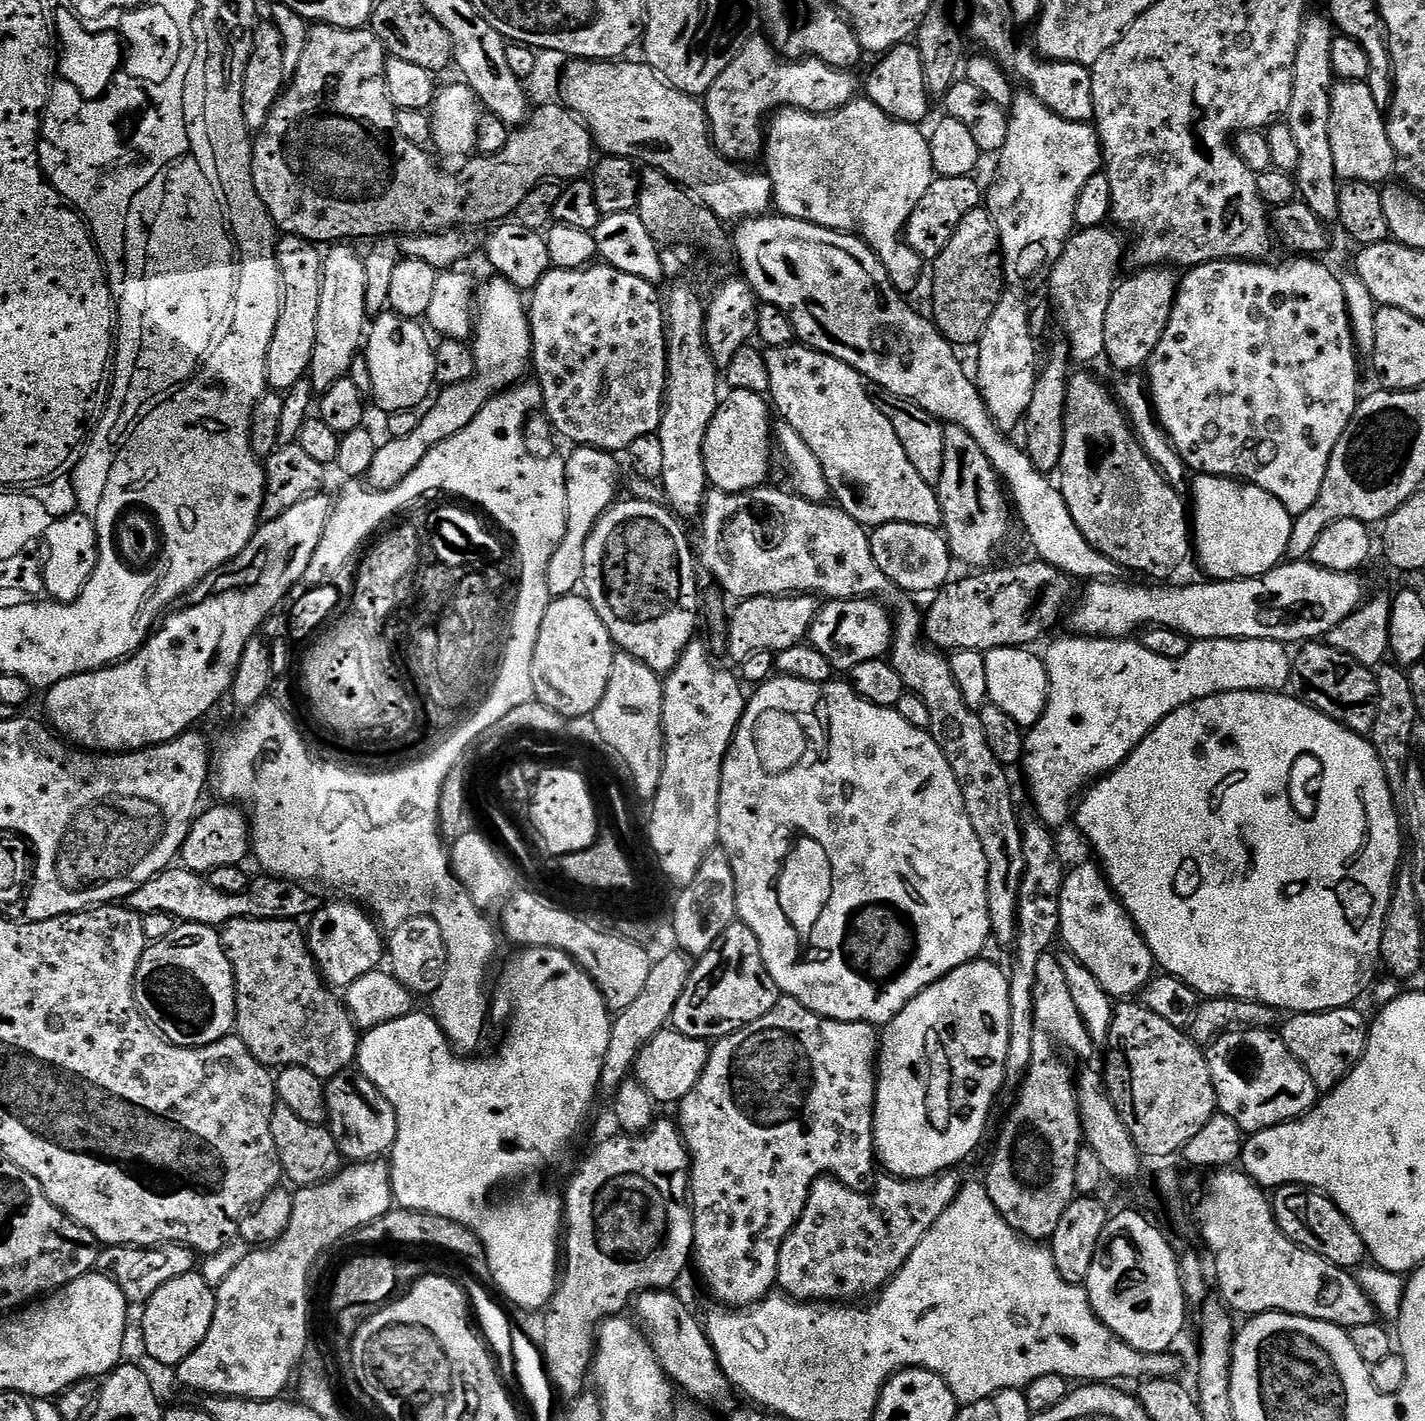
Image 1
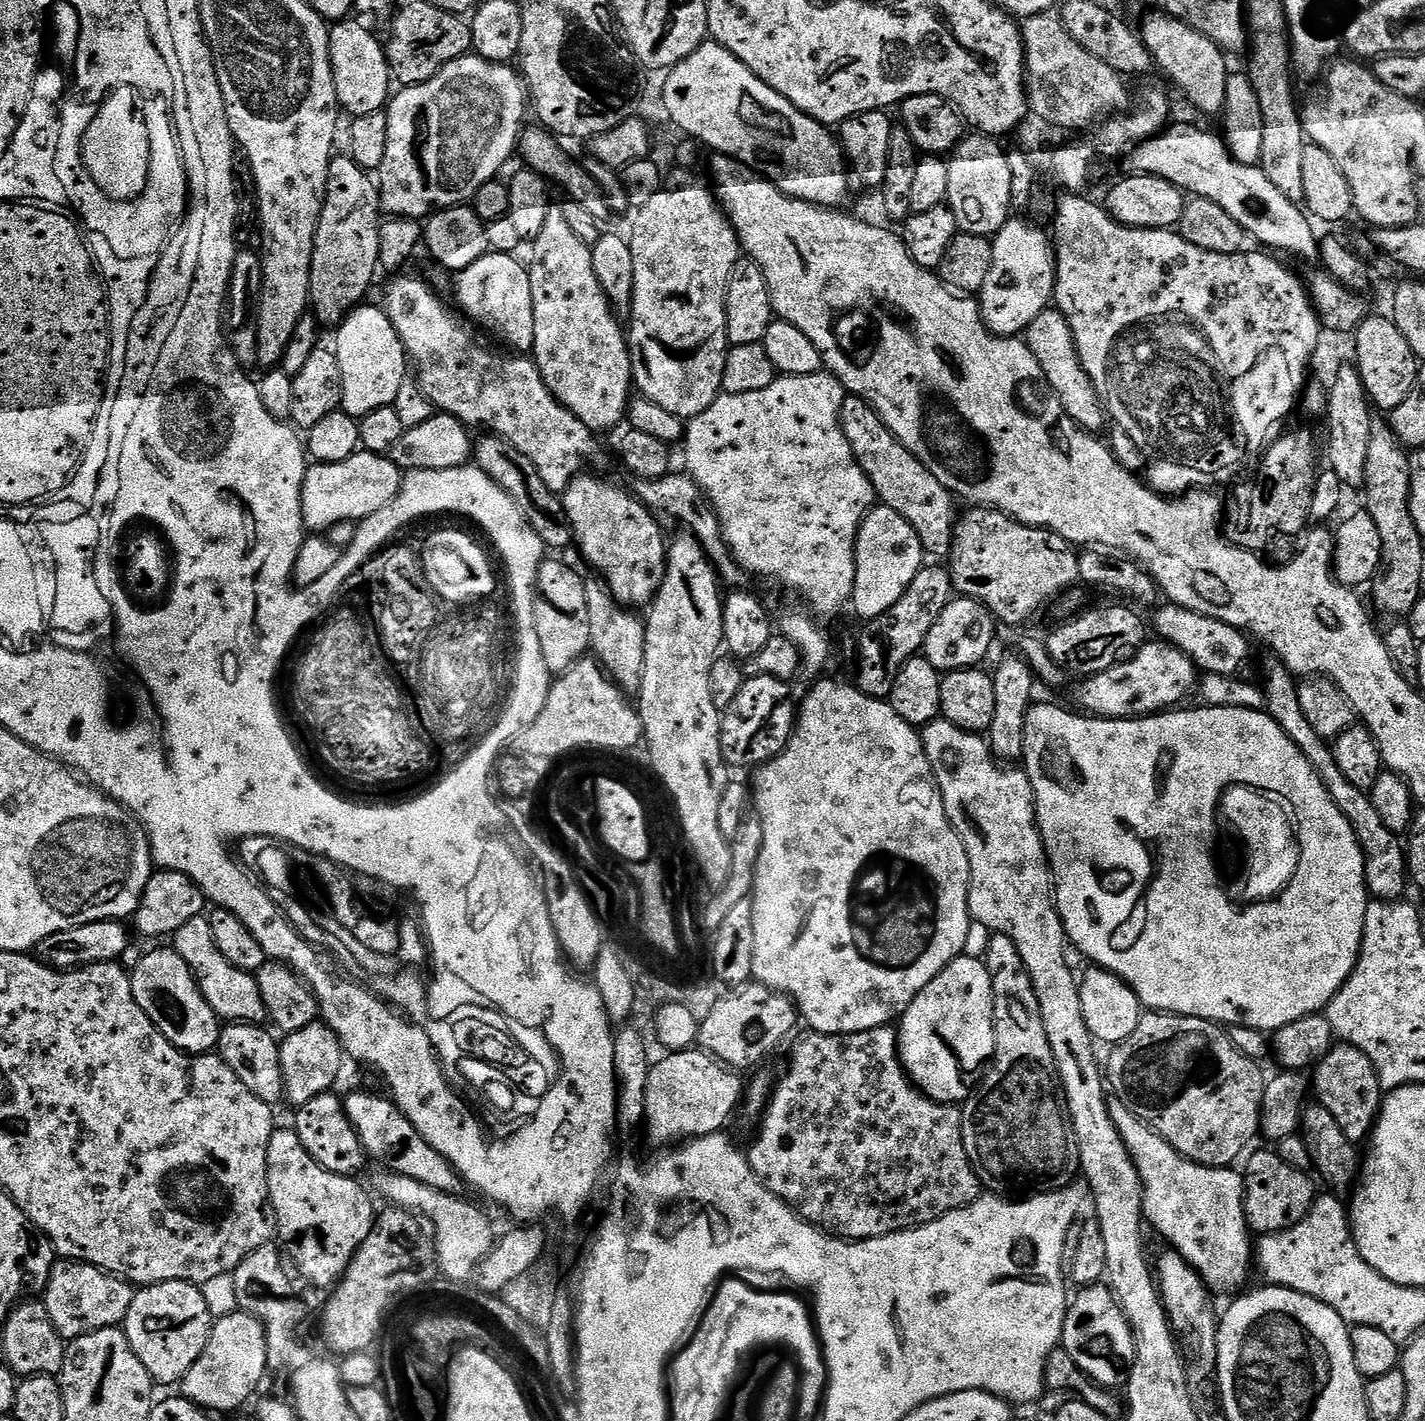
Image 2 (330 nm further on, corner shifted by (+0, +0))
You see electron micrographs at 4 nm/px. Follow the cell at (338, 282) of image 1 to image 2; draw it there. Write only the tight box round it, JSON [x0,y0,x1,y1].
[308,155,381,325]

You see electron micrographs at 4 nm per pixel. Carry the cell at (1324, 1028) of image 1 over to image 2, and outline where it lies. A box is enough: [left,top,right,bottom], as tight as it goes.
[1310,1043,1382,1145]

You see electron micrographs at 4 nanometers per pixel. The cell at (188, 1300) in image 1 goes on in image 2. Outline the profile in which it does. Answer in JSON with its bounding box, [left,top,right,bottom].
[122,1280,213,1385]

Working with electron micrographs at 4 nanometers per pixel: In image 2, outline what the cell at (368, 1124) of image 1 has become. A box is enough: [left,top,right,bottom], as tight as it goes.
[294,1091,366,1177]

